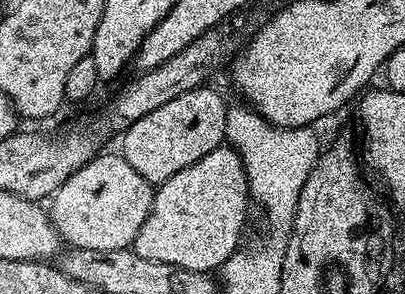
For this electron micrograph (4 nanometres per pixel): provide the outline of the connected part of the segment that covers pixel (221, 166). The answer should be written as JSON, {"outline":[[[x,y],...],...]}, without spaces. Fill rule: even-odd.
{"outline":[[[227,144],[214,148],[214,152],[202,156],[202,160],[190,164],[190,168],[174,172],[170,180],[155,187],[146,224],[138,228],[138,236],[132,242],[131,249],[146,260],[158,260],[162,264],[174,264],[187,270],[219,271],[220,265],[241,249],[240,237],[244,234],[244,221],[248,218],[248,202],[248,177],[238,152]]]}

